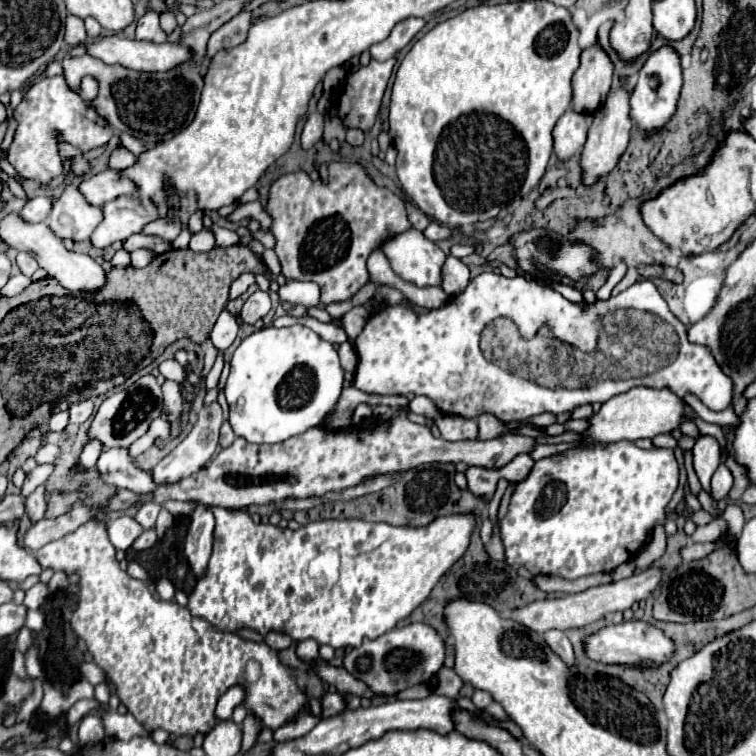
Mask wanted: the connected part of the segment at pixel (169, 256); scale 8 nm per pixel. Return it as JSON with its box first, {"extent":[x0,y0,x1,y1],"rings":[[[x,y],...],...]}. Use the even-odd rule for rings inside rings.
{"extent":[97,245,267,371],"rings":[[[247,245],[213,247],[209,253],[193,253],[191,249],[171,249],[157,255],[147,267],[113,267],[106,272],[106,283],[97,292],[104,292],[105,301],[137,303],[142,317],[153,327],[153,341],[147,357],[132,371],[152,363],[163,349],[179,337],[191,337],[197,343],[209,339],[209,333],[229,301],[229,287],[241,273],[267,273],[261,257]]]}

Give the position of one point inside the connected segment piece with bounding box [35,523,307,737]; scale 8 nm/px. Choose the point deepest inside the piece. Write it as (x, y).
(169, 672)

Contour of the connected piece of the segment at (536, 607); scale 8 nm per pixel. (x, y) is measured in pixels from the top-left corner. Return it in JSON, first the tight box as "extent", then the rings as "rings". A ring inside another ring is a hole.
{"extent":[511,567,663,633],"rings":[[[649,567],[649,569],[645,569],[645,571],[633,573],[633,575],[627,577],[627,579],[613,581],[613,583],[607,583],[607,585],[601,585],[601,587],[591,587],[591,589],[585,589],[585,591],[575,593],[575,595],[565,595],[565,597],[557,597],[557,599],[533,601],[533,603],[529,603],[527,607],[515,609],[515,611],[511,613],[511,617],[513,617],[515,621],[527,625],[529,629],[537,631],[537,633],[545,633],[545,631],[549,631],[549,629],[565,631],[565,629],[571,629],[571,627],[585,627],[585,625],[589,625],[589,623],[595,623],[595,621],[603,619],[603,617],[609,615],[609,613],[625,611],[625,609],[633,607],[635,603],[647,601],[647,599],[653,595],[653,591],[657,589],[661,575],[663,575],[663,569],[659,569],[659,567]]]}

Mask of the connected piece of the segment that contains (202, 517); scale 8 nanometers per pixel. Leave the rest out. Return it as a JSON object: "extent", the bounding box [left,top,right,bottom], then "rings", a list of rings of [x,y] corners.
{"extent":[183,505,215,577],"rings":[[[197,505],[191,515],[191,527],[185,537],[183,553],[191,565],[195,577],[203,577],[213,547],[213,527],[215,517],[207,505]]]}

